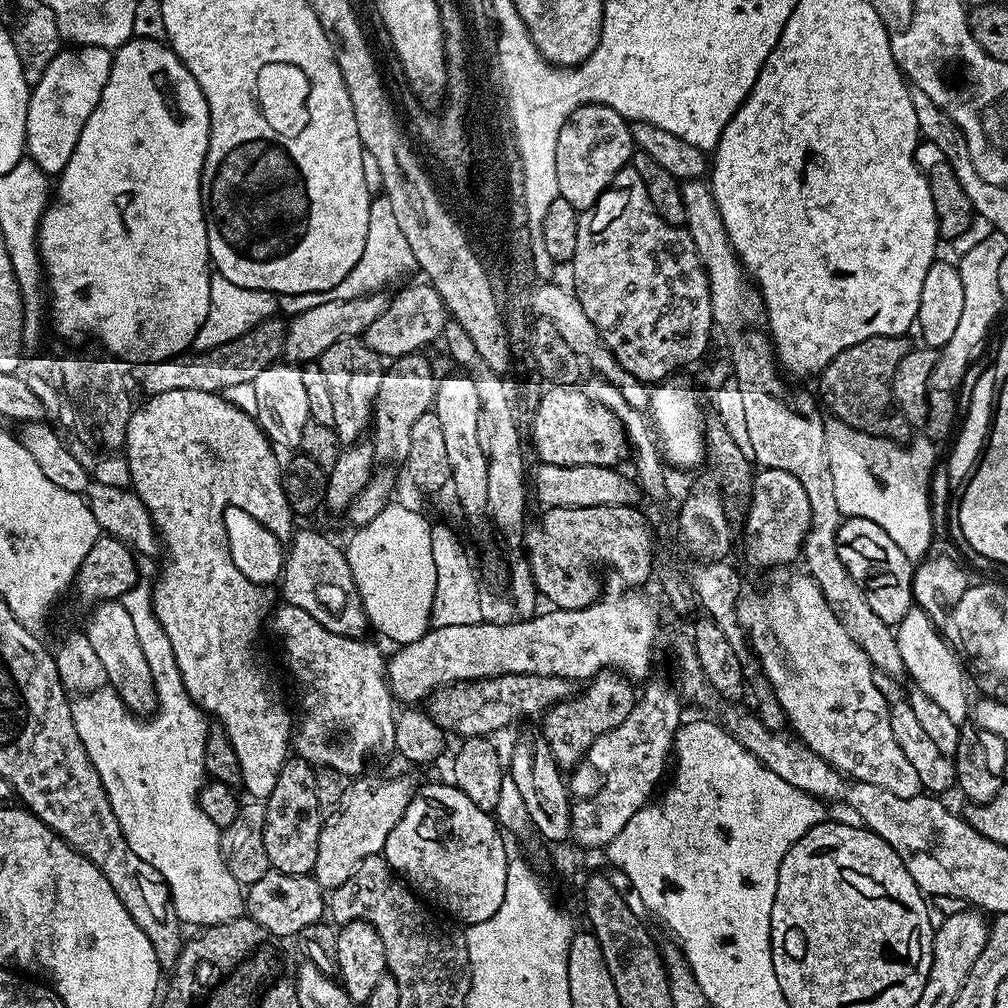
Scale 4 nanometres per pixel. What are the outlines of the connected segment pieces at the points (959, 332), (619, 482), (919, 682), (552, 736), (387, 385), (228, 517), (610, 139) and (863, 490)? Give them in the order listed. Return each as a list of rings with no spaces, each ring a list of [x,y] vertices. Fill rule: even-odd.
[[[959,257],[958,267],[962,278],[962,294],[966,302],[963,303],[964,320],[958,321],[955,333],[950,342],[946,342],[938,352],[938,372],[953,382],[959,382],[967,372],[967,368],[976,360],[981,359],[984,339],[988,336],[988,327],[1001,315],[996,309],[996,289],[998,289],[998,270],[988,268],[988,260],[966,260]]]
[[[557,464],[535,465],[536,473],[530,476],[530,488],[536,491],[536,500],[550,508],[589,508],[603,504],[635,505],[642,496],[642,489],[635,479],[626,477],[616,468],[603,468],[587,464],[586,466],[558,466]]]
[[[917,606],[910,608],[900,623],[895,625],[894,631],[907,679],[912,679],[911,683],[920,688],[926,698],[931,698],[947,717],[963,725],[970,716],[970,697],[964,685],[964,668],[955,650],[948,645],[949,641],[941,635],[941,631],[923,609]]]
[[[605,670],[587,681],[584,693],[573,695],[555,704],[543,713],[544,732],[542,738],[550,746],[550,754],[556,759],[561,769],[571,770],[587,757],[588,748],[602,734],[614,730],[628,717],[634,703],[634,695],[630,689],[630,681],[623,672]]]
[[[424,354],[397,356],[385,367],[378,394],[372,402],[370,441],[377,461],[407,461],[410,454],[410,434],[418,418],[426,414],[436,402],[438,376],[432,373],[432,364]]]
[[[230,506],[224,512],[224,525],[230,546],[230,558],[234,558],[234,566],[250,578],[250,582],[271,585],[271,580],[284,568],[284,600],[296,608],[306,610],[314,622],[326,626],[328,632],[339,636],[357,638],[369,631],[368,615],[364,613],[362,598],[356,589],[354,574],[350,574],[350,566],[345,549],[339,548],[328,536],[315,532],[312,528],[304,528],[291,537],[292,549],[284,560],[285,545],[266,526],[262,526],[246,510],[238,510],[238,506]]]
[[[583,104],[562,126],[556,147],[556,169],[560,196],[577,210],[590,210],[600,195],[611,186],[613,178],[634,156],[632,129],[618,110],[605,104]]]
[[[835,418],[825,419],[824,429],[826,450],[830,458],[830,474],[834,474],[834,498],[838,498],[841,517],[872,519],[885,530],[903,554],[906,554],[906,558],[913,562],[924,560],[928,556],[932,538],[932,506],[928,499],[928,490],[932,470],[938,463],[937,445],[927,438],[916,438],[916,441],[913,439],[905,446],[895,440],[886,440],[882,436],[871,436],[854,430]]]

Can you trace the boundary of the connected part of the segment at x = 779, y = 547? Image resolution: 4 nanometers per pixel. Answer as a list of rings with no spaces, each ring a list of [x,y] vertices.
[[[760,468],[753,475],[752,495],[747,497],[747,504],[748,517],[744,520],[744,544],[748,547],[749,558],[762,568],[791,565],[793,563],[791,560],[801,555],[812,517],[810,502],[806,498],[806,490],[802,490],[802,482],[798,482],[794,474],[786,474],[786,470]]]

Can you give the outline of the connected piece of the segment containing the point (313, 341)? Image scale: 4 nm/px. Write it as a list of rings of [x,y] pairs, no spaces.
[[[383,291],[372,292],[369,296],[359,296],[353,300],[322,302],[322,306],[310,306],[310,310],[299,312],[287,321],[284,330],[283,359],[289,364],[303,366],[319,361],[320,355],[334,342],[349,338],[363,337],[364,331],[386,310],[389,297]]]

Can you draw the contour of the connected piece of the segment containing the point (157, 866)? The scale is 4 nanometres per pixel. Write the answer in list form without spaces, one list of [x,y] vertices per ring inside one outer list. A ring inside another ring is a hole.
[[[144,582],[137,583],[135,588],[131,588],[122,597],[122,603],[134,622],[134,631],[138,634],[142,654],[146,654],[146,662],[150,664],[158,697],[158,711],[151,718],[141,718],[127,708],[115,688],[105,686],[96,692],[77,695],[71,701],[74,726],[78,730],[78,738],[82,738],[82,746],[94,770],[98,770],[98,778],[102,778],[102,786],[114,810],[114,818],[118,818],[118,826],[130,850],[134,850],[138,858],[150,862],[150,866],[154,866],[154,870],[162,874],[162,878],[168,883],[172,905],[180,919],[201,926],[228,923],[245,915],[246,896],[242,885],[236,881],[234,874],[230,874],[222,858],[222,830],[214,826],[214,822],[210,822],[210,818],[206,818],[206,814],[200,809],[198,797],[200,787],[206,783],[204,755],[210,720],[192,701],[182,682],[170,638],[166,638],[158,618],[152,613],[152,588],[144,585]]]

